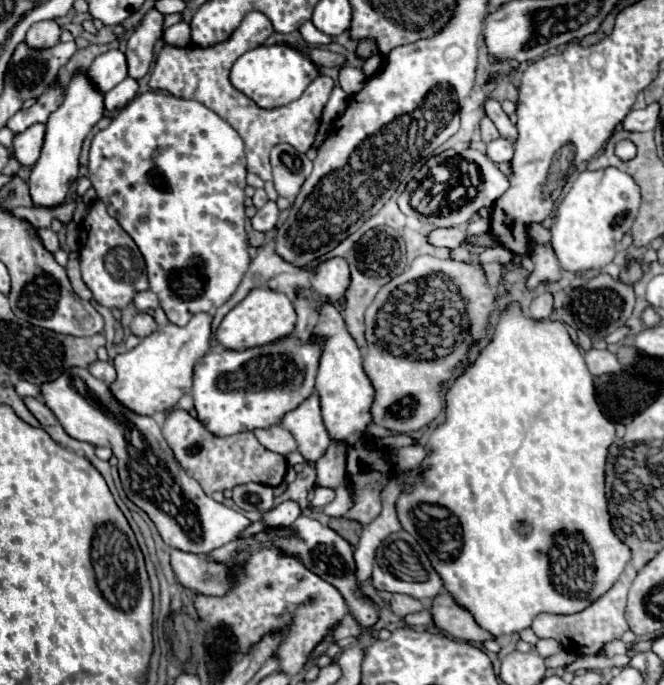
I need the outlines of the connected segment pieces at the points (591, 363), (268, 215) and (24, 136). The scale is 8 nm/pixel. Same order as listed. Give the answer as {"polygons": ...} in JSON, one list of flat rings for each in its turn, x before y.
{"polygons":[[[588,350,584,354,586,358,586,366,594,376,602,376,602,374,616,374,620,372,620,362,618,358,608,352,608,350]],[[268,202,268,204,266,204,264,208,260,208,260,210,256,212,256,216,252,218,252,228,258,230,258,232,262,232,262,234,266,234,266,232,274,230,274,226,276,226,276,222,278,222,278,216,280,216,278,206,276,206,274,202]],[[34,124,28,130,16,134,14,136,14,146,12,146,12,156,22,166,34,166,36,160,40,158,40,150,42,150,42,144,44,144,44,134,46,134,44,124]]]}

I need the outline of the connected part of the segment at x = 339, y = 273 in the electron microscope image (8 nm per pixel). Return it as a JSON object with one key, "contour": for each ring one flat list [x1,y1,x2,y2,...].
{"contour":[[330,258,318,264,310,278,310,288,318,294,328,296,332,302,344,298,344,290,348,288,348,264,344,258]]}

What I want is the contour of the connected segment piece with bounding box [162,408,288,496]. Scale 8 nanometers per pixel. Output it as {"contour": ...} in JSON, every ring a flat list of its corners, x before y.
{"contour":[[176,408,170,412,162,426,162,434,172,448,176,460,180,466,186,470,188,476,192,476,202,490,212,496,212,492,220,490,232,490,234,486,248,484,248,482,258,482,266,486,278,486,284,480,286,474,286,458,282,454,264,450,256,436,252,432,248,434,234,434,228,438,216,438,206,432,206,428,200,424,200,420,192,418,186,410]]}

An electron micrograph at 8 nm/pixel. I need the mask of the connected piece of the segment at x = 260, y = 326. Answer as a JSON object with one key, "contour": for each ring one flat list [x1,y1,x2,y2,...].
{"contour":[[254,288,238,306,234,306,224,316,224,320,216,330,216,338,224,348,244,350,244,348,254,348,254,346,274,342,276,338,290,334,294,330,294,324,296,324,296,312,286,294,270,288]]}

